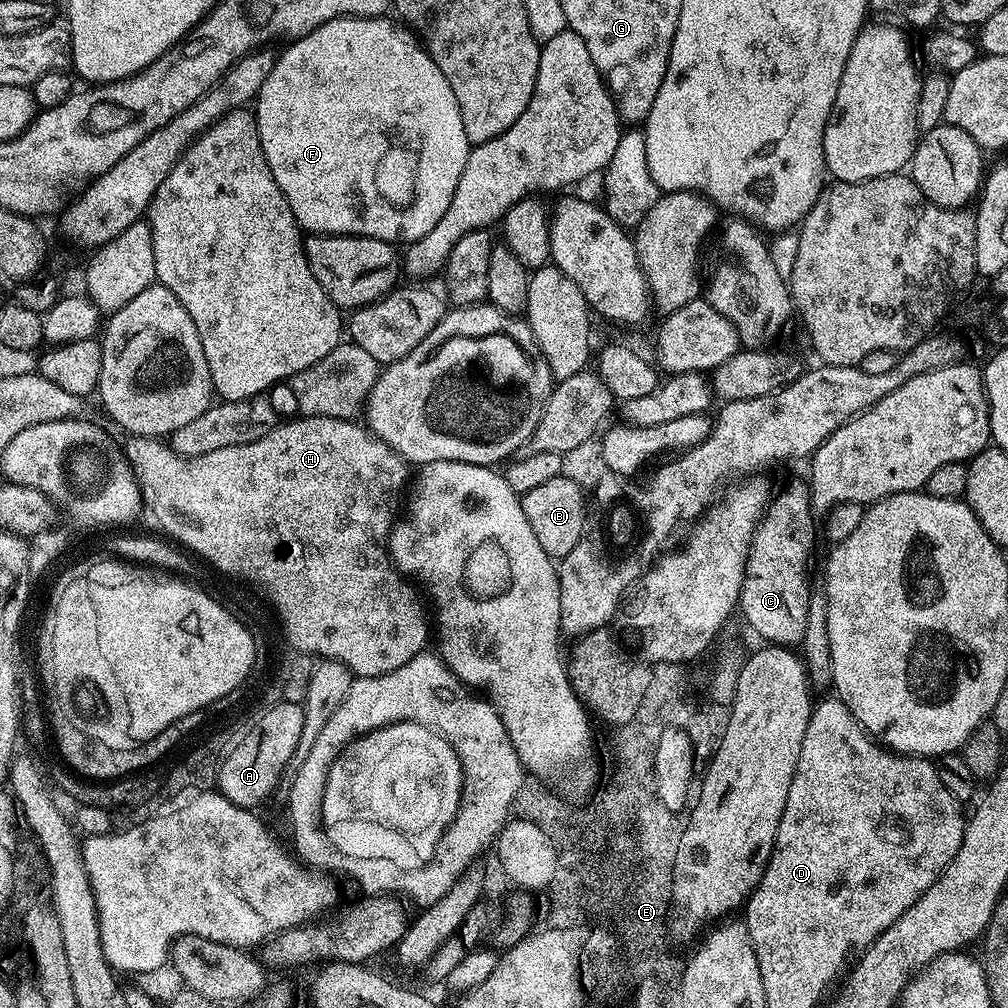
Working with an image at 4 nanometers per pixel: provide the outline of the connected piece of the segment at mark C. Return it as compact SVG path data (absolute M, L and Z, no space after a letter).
M807 479L792 480L784 492L775 493L752 539L744 585L740 591L739 611L748 624L772 646L799 646L806 634L806 614L810 599L808 559L812 543L818 540L818 520L812 517L814 505Z

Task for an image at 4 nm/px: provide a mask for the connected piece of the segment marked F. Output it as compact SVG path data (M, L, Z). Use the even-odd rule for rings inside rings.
M346 16L318 26L301 40L291 41L285 47L288 49L275 57L266 82L256 95L254 115L262 142L262 154L266 154L270 174L274 174L274 182L278 182L282 194L286 194L286 202L290 202L290 210L305 233L369 236L375 240L386 240L393 246L413 244L418 238L430 234L442 214L446 214L446 206L450 206L450 198L454 198L454 190L458 190L458 178L462 178L462 170L466 170L470 145L462 126L462 114L458 114L454 90L450 90L450 82L446 82L446 74L438 70L434 58L428 56L423 43L403 23L388 19Z

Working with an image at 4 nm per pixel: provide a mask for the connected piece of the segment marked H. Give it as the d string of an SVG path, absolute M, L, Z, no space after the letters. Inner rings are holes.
M300 416L295 419L289 424L280 422L276 428L257 441L225 446L201 456L182 456L154 436L129 435L126 454L139 479L143 503L147 511L148 508L152 511L153 518L160 523L160 528L165 533L160 532L184 548L192 544L190 552L196 556L200 555L218 571L225 572L228 576L241 576L242 579L249 580L254 587L261 588L280 619L280 628L284 631L290 647L297 648L300 652L309 652L310 655L316 656L315 658L338 660L345 664L356 678L381 676L390 670L396 670L398 666L404 666L406 662L410 662L410 658L425 651L427 644L424 643L427 640L429 643L430 640L430 620L429 617L428 620L424 617L424 608L416 597L417 589L397 572L396 565L388 555L388 536L392 533L394 517L397 515L396 503L400 500L400 491L403 490L404 483L407 480L409 483L410 480L409 465L394 449L386 446L386 442L372 435L367 427L360 425L359 428L352 420L339 420L329 416Z

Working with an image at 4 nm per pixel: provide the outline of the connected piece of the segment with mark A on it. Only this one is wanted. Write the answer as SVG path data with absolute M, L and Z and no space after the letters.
M281 702L266 710L263 723L259 728L244 740L244 744L240 745L239 751L232 755L232 759L228 760L221 768L218 775L218 791L230 802L234 802L240 808L249 810L259 809L259 804L275 790L280 784L280 775L289 771L288 763L294 754L294 750L298 746L298 738L302 738L302 722L304 721L304 710L299 704L289 704Z

